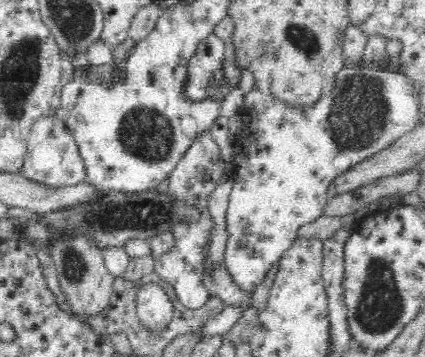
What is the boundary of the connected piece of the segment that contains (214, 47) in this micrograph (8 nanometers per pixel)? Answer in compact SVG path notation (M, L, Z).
M214 33L203 38L196 45L194 54L187 59L185 77L181 84L182 96L192 102L205 100L209 79L220 74L225 61L222 41Z

